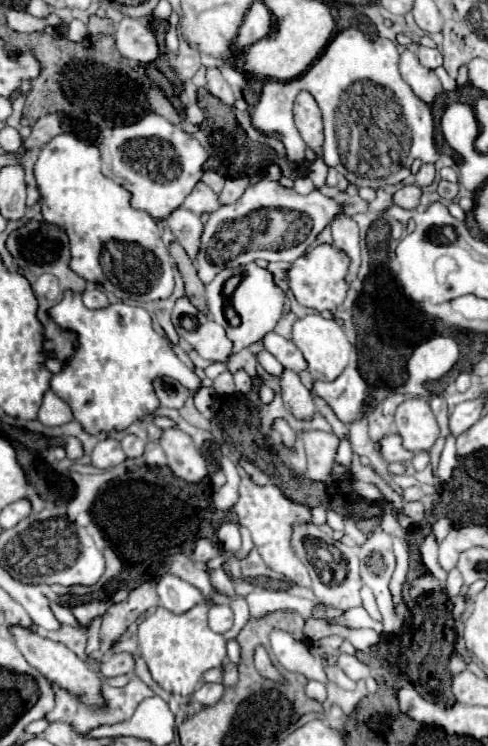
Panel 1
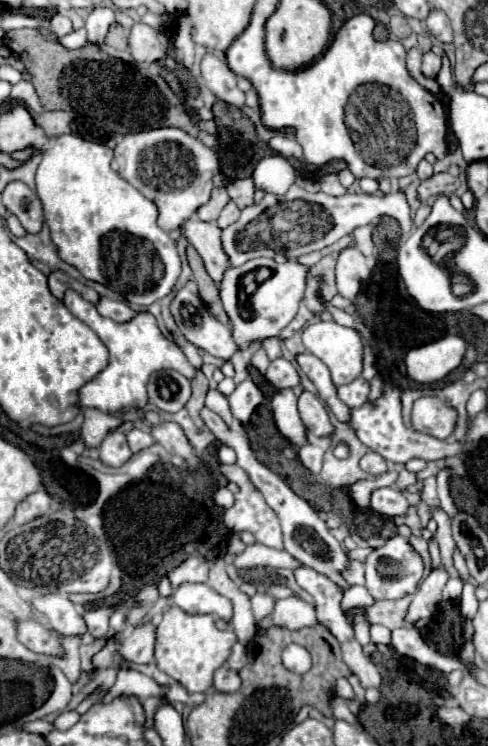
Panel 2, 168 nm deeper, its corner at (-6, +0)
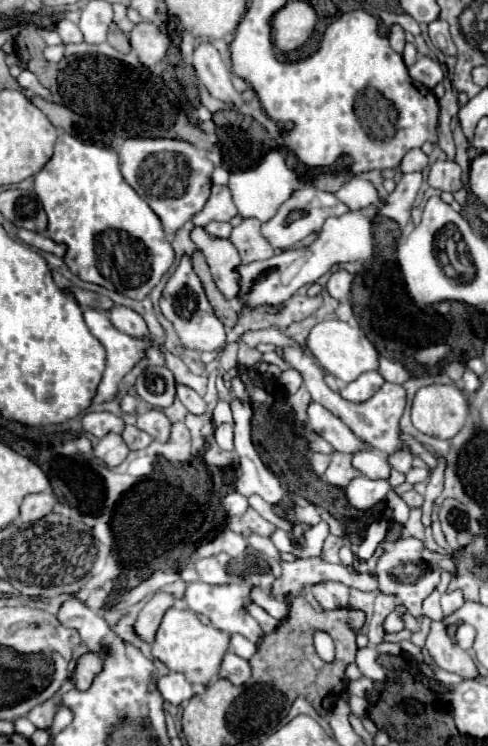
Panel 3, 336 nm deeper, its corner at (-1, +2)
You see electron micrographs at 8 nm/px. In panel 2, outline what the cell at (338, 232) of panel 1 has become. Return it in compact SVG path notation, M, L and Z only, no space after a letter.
M344 249L338 257L336 265L336 287L338 293L346 299L356 299L362 281L366 281L370 275L370 269L366 265L366 257L358 249Z

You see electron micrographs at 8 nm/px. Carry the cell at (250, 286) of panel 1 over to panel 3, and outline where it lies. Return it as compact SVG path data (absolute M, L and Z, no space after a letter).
M369 205L361 211L349 211L341 217L331 217L323 225L323 233L305 249L287 249L279 255L265 261L241 263L235 271L239 275L239 293L235 299L229 299L231 307L239 313L241 309L259 309L267 307L269 313L279 313L283 305L303 287L315 283L325 275L335 263L363 261L371 257L373 237L371 237L371 219L375 215L375 205Z

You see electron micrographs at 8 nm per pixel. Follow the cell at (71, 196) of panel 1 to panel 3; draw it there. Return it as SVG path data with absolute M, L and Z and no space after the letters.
M67 133L59 135L53 157L35 175L35 193L39 195L49 219L45 235L55 243L67 247L63 261L79 279L97 283L105 289L141 301L173 265L175 251L161 227L161 219L123 179L117 163L117 153L113 149L87 145Z

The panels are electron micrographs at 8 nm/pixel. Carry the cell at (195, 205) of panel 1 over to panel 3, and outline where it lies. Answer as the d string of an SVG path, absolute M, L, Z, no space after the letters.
M213 185L209 201L207 201L205 207L193 217L193 223L205 227L209 221L229 221L231 217L235 217L235 213L237 213L237 209L235 209L235 203L233 203L233 199L231 199L229 187Z

